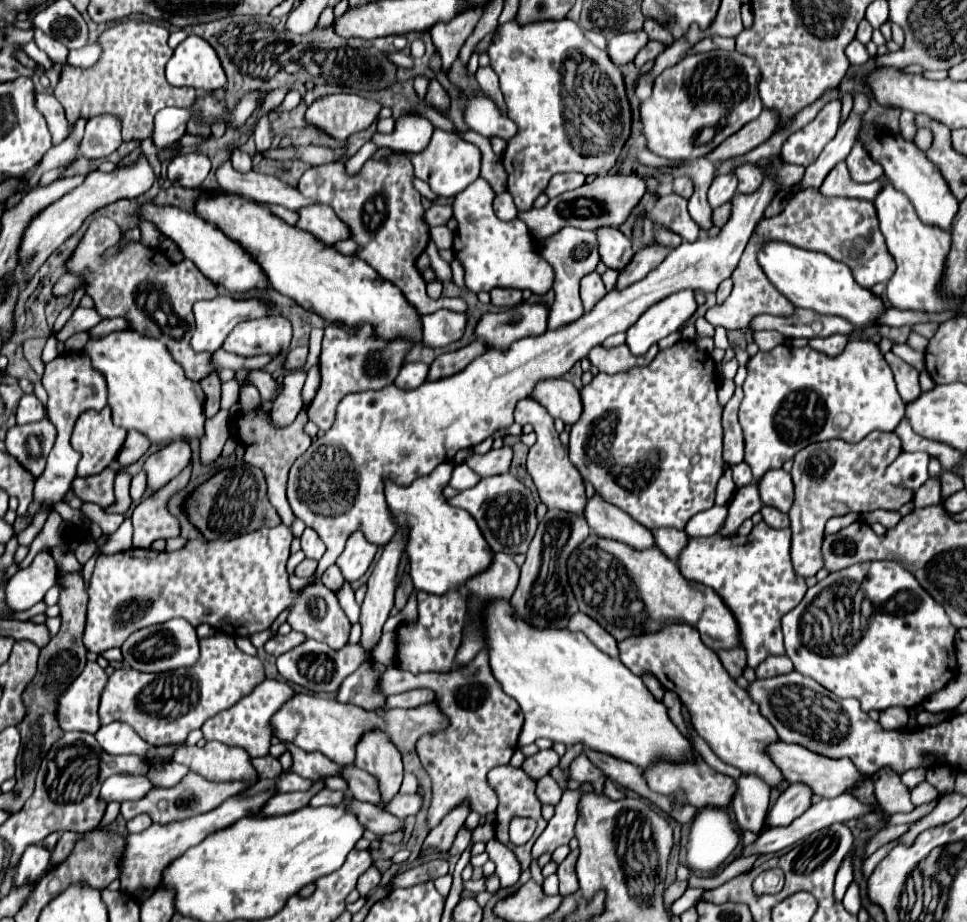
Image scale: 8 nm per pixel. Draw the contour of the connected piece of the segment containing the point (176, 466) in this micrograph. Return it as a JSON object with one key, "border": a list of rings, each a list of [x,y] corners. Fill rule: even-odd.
{"border":[[[169,442],[155,454],[151,454],[143,468],[147,470],[147,484],[153,490],[163,488],[171,478],[175,478],[191,460],[191,444],[189,442]]]}

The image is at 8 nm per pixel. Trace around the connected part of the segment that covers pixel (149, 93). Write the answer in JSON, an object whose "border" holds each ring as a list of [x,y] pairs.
{"border":[[[127,18],[99,34],[97,44],[103,48],[103,52],[91,68],[61,66],[61,76],[53,88],[53,96],[63,104],[67,112],[69,134],[73,132],[73,124],[79,118],[113,112],[123,120],[125,142],[145,140],[151,136],[153,118],[161,108],[191,108],[195,102],[195,90],[173,88],[165,80],[165,64],[173,54],[173,50],[167,46],[167,38],[169,30],[165,26]]]}

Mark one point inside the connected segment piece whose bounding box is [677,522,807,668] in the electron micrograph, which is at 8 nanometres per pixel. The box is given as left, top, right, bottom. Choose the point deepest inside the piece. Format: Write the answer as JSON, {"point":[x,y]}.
{"point":[753,574]}

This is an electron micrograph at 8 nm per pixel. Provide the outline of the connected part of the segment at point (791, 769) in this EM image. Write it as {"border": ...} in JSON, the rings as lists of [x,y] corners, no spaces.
{"border":[[[773,742],[765,748],[765,752],[771,756],[771,760],[775,762],[775,766],[781,770],[783,778],[793,782],[801,782],[805,786],[809,786],[813,790],[813,794],[819,794],[823,798],[835,798],[839,794],[843,794],[847,788],[855,786],[859,780],[863,780],[863,774],[859,774],[859,770],[847,760],[831,760],[825,758],[821,754],[815,754],[811,750],[805,750],[799,744],[785,744],[785,742]]]}

